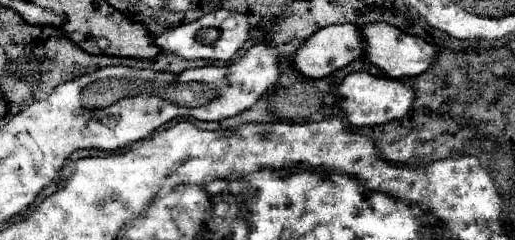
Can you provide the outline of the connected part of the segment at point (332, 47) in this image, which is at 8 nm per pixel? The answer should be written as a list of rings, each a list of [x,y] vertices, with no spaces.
[[[337,24],[325,26],[315,32],[299,50],[297,50],[297,70],[307,78],[325,78],[335,70],[347,66],[355,58],[359,58],[365,50],[365,38],[361,38],[361,30],[355,24]]]

